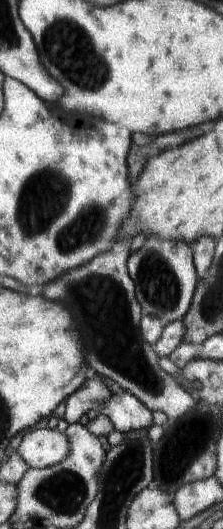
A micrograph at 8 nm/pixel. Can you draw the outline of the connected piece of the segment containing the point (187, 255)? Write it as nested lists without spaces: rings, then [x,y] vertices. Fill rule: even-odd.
[[[147,236],[143,248],[129,254],[127,270],[135,285],[137,302],[145,315],[155,316],[164,321],[165,325],[183,320],[193,300],[198,280],[191,244]]]

